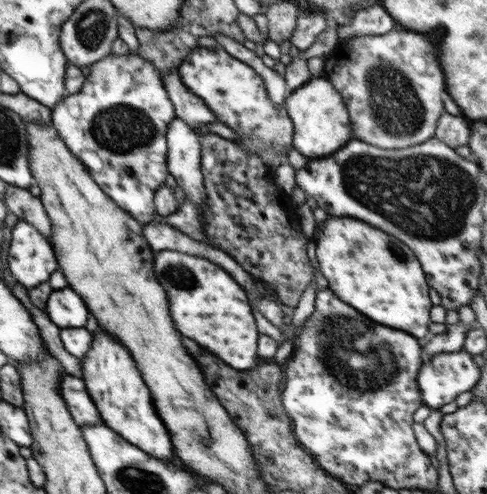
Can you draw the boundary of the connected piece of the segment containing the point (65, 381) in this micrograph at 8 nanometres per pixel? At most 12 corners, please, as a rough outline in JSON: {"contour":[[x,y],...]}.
{"contour":[[66,374],[60,395],[82,426],[103,423],[79,375]]}

